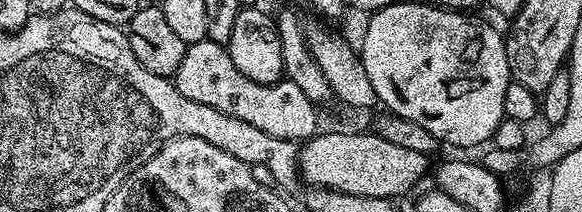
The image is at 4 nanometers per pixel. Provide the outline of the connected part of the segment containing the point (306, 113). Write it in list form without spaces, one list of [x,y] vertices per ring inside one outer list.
[[[201,39],[187,46],[184,61],[180,61],[180,69],[176,69],[172,81],[184,97],[211,109],[220,109],[220,113],[228,113],[228,117],[248,121],[248,125],[256,125],[256,129],[268,133],[268,137],[280,137],[284,141],[301,144],[313,139],[319,130],[319,108],[308,101],[308,96],[292,85],[290,79],[283,78],[277,83],[248,81],[248,77],[236,69],[229,50],[211,39]]]

